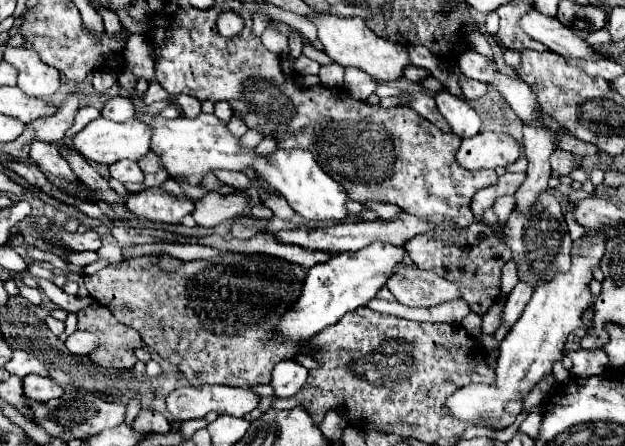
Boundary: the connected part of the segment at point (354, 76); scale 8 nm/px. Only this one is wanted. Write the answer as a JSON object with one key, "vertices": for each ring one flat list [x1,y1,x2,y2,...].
{"vertices":[[345,67,345,89,355,97,365,101,375,89,377,89,377,81,371,79,367,73,363,73,357,67]]}

